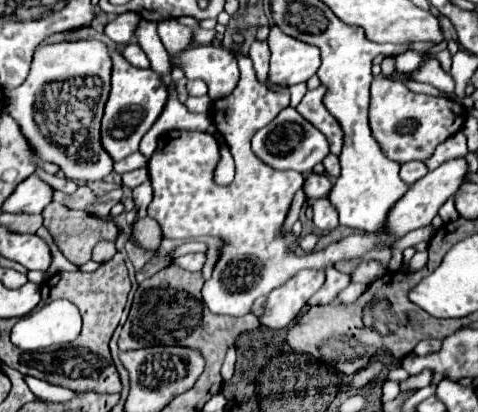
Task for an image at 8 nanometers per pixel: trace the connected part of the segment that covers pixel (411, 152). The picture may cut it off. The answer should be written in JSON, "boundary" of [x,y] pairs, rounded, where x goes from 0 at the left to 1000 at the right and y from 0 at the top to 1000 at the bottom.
{"boundary":[[[782,189],[778,199],[774,311],[808,379],[816,379],[828,393],[895,388],[921,345],[929,345],[967,311],[967,272],[967,257],[950,243],[870,228],[854,218],[841,199],[820,199],[808,189]]]}

